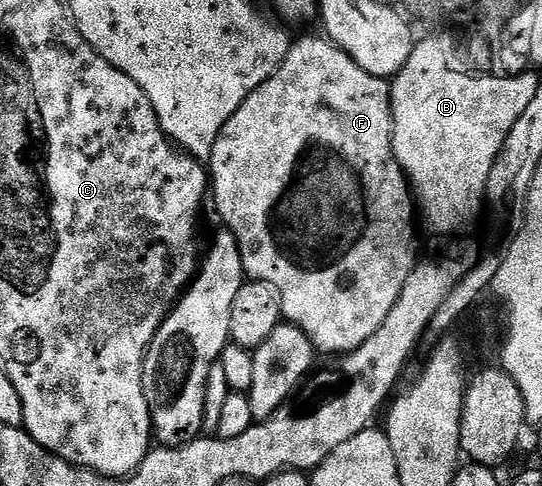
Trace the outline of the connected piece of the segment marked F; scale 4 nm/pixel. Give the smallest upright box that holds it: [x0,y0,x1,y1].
[207,36,415,355]

